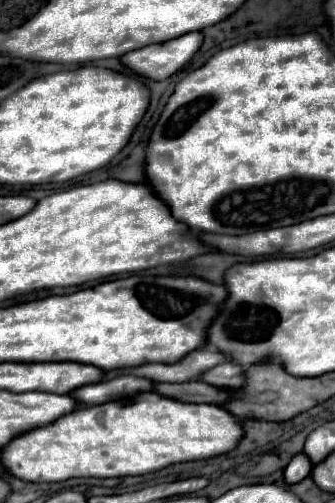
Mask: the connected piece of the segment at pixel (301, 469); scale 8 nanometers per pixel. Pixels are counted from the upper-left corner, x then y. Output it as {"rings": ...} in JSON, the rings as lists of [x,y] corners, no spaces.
{"rings":[[[297,454],[291,462],[289,462],[289,466],[285,468],[285,482],[287,484],[297,484],[297,482],[301,482],[303,478],[307,478],[309,476],[309,472],[311,472],[311,462],[309,462],[309,458],[305,458],[305,454]]]}

